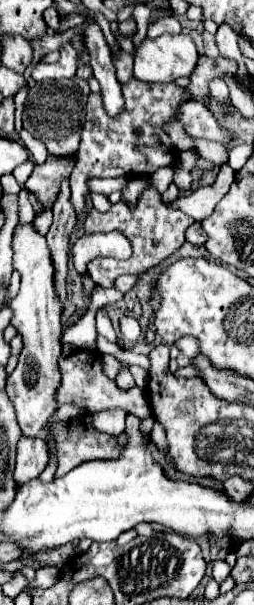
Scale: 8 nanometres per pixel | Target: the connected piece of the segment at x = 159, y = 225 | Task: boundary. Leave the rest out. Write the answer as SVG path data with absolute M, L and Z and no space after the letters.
M149 185L143 191L143 195L141 195L141 199L139 199L135 209L129 209L123 201L115 203L107 213L91 209L87 219L85 219L85 223L83 223L85 233L91 235L91 233L121 231L131 241L133 255L131 255L131 259L125 259L125 261L115 261L115 259L107 259L107 257L95 259L95 261L91 261L87 265L87 275L91 275L91 279L99 287L113 287L113 283L115 283L115 279L119 275L125 275L125 273L145 273L145 271L157 267L163 259L167 259L182 246L186 240L185 233L187 227L191 227L193 223L195 223L193 217L185 215L183 211L179 211L175 207L165 205L159 199L159 193L157 193L157 189L153 185Z

